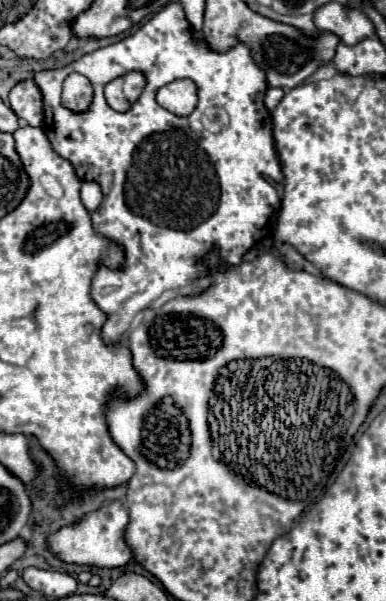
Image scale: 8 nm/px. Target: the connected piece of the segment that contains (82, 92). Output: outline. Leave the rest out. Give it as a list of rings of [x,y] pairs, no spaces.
[[[69,74],[63,83],[61,100],[63,106],[72,108],[76,112],[88,108],[90,100],[92,100],[92,85],[90,81],[81,74]]]

